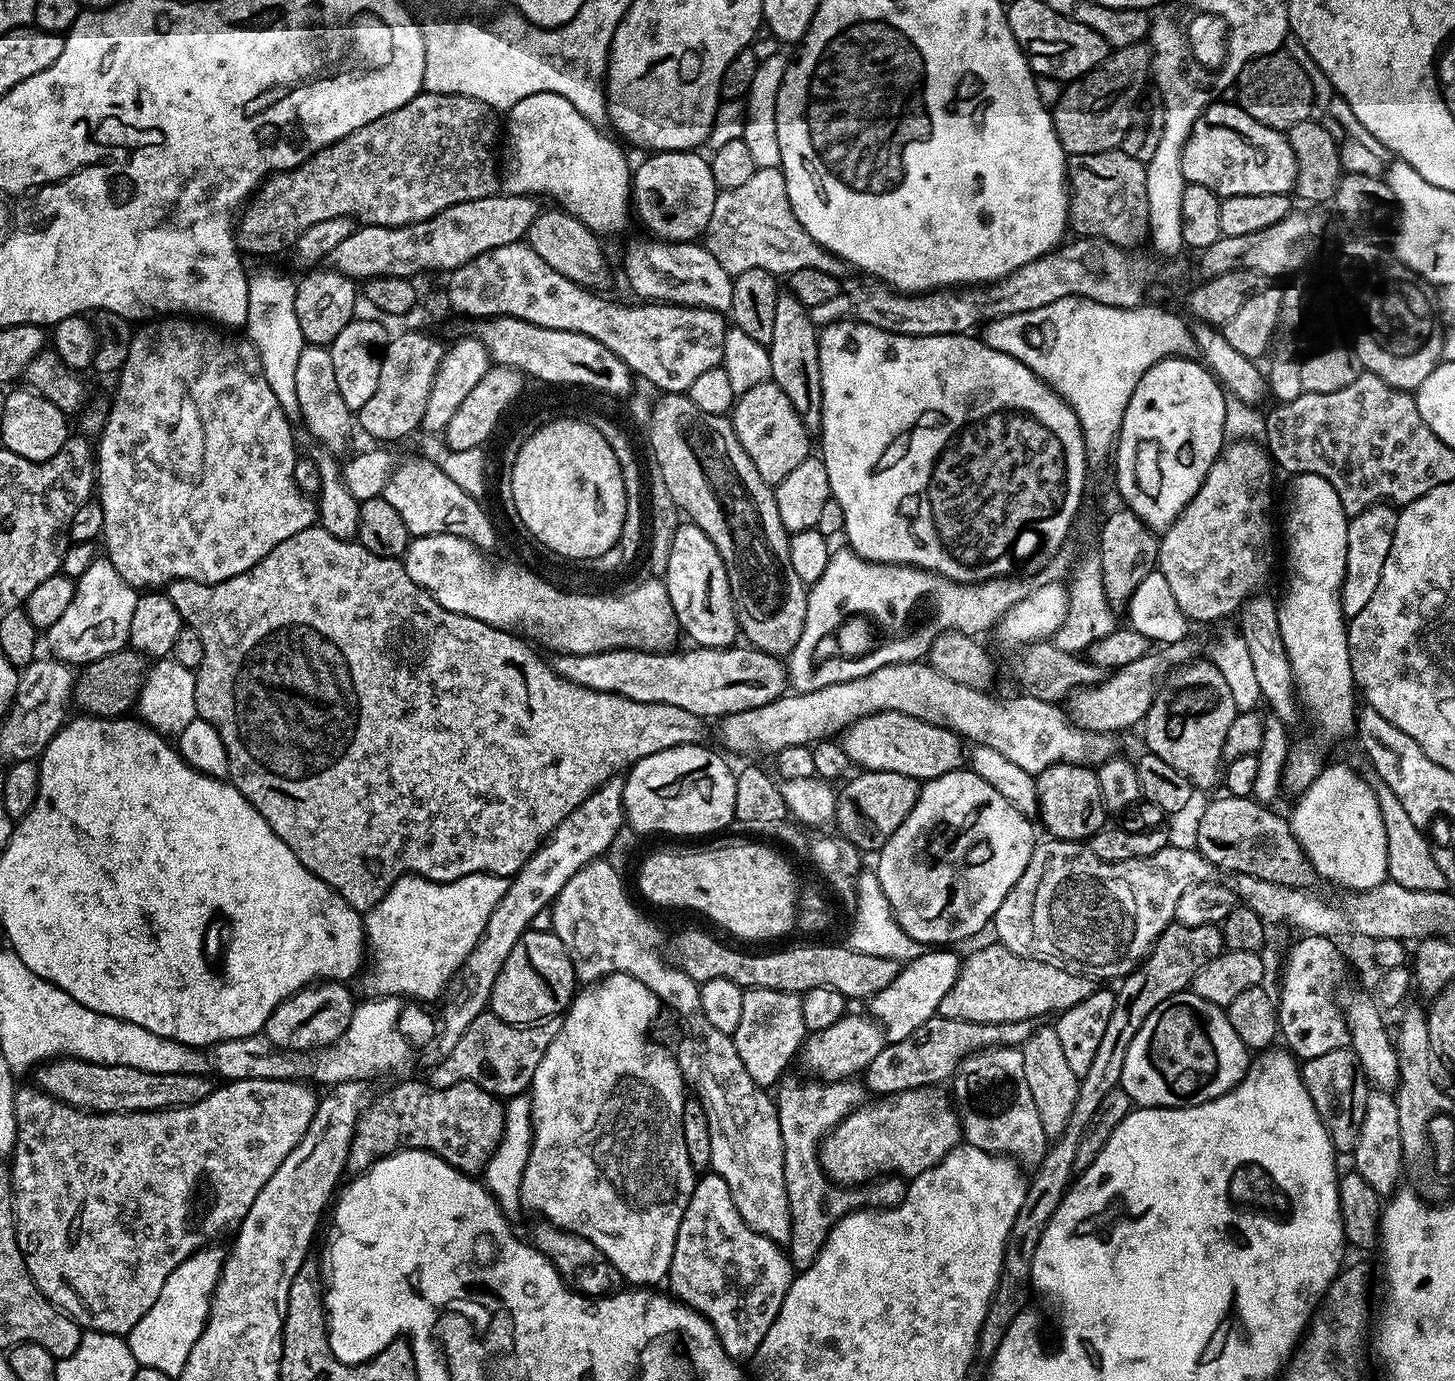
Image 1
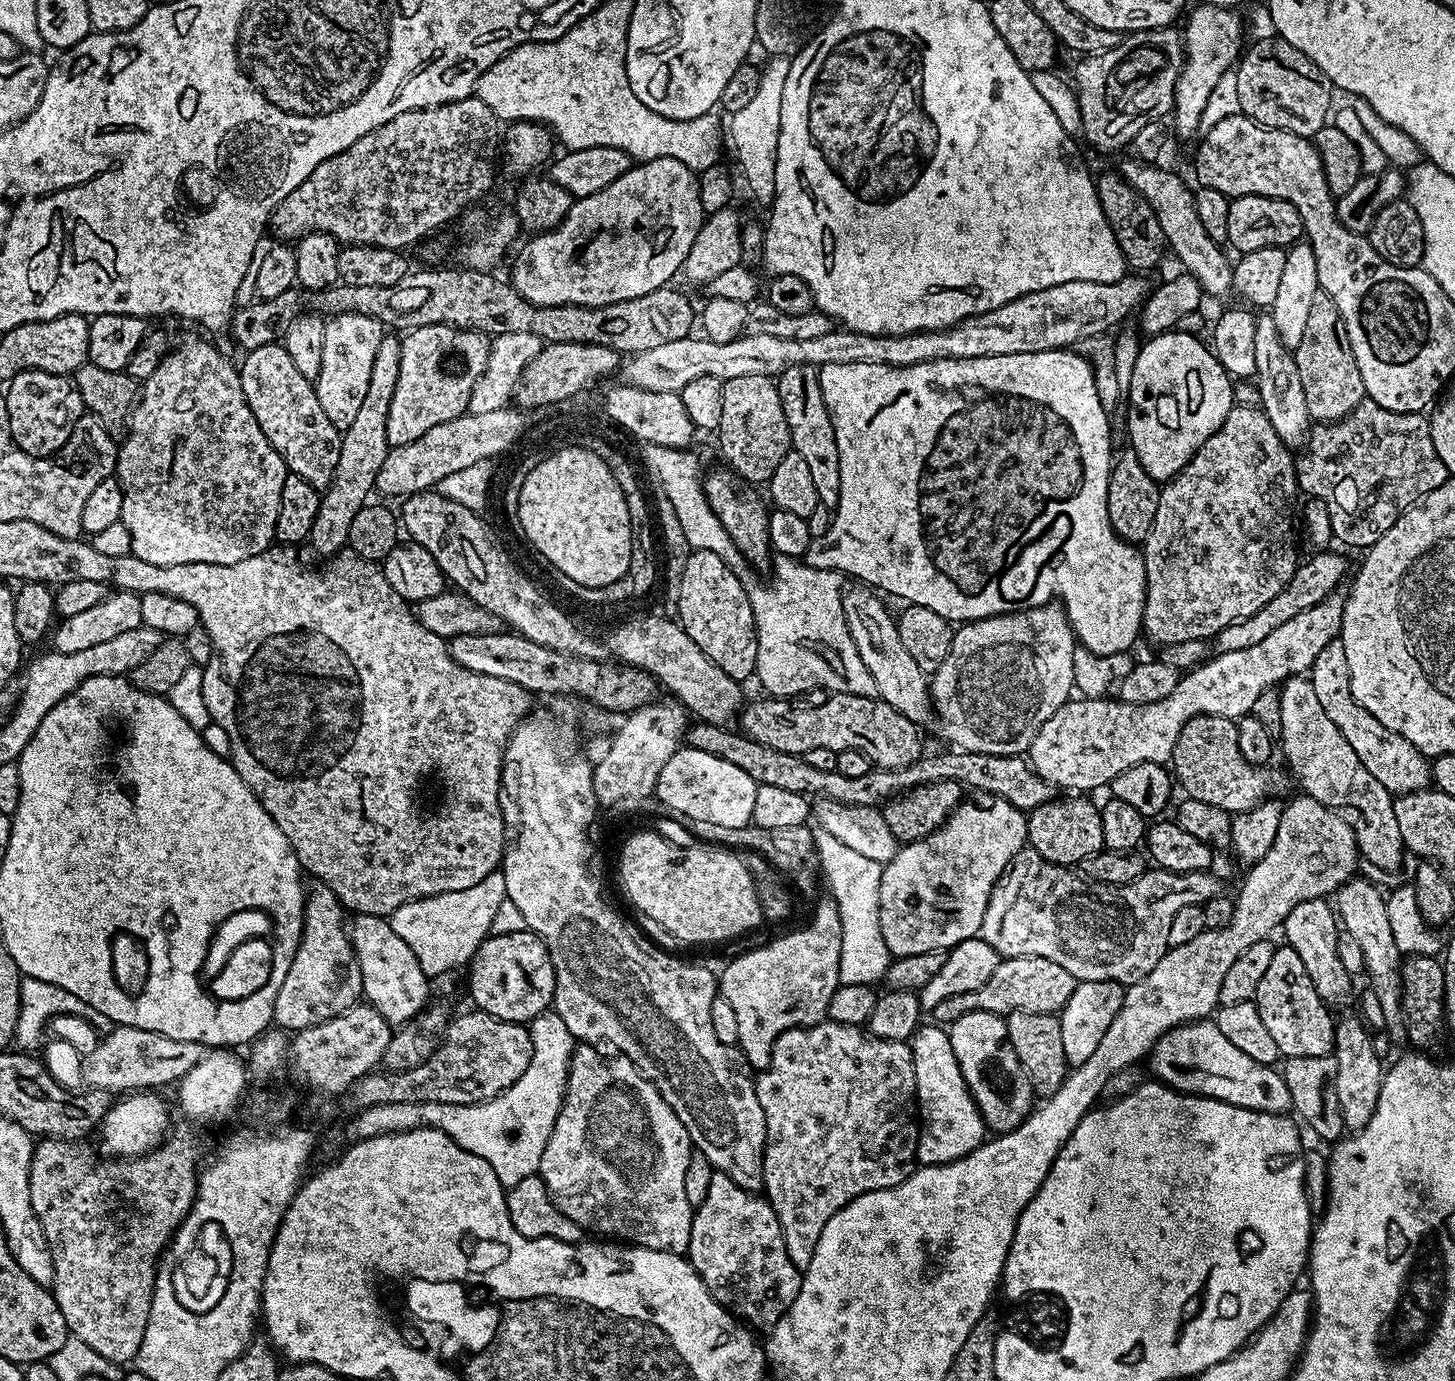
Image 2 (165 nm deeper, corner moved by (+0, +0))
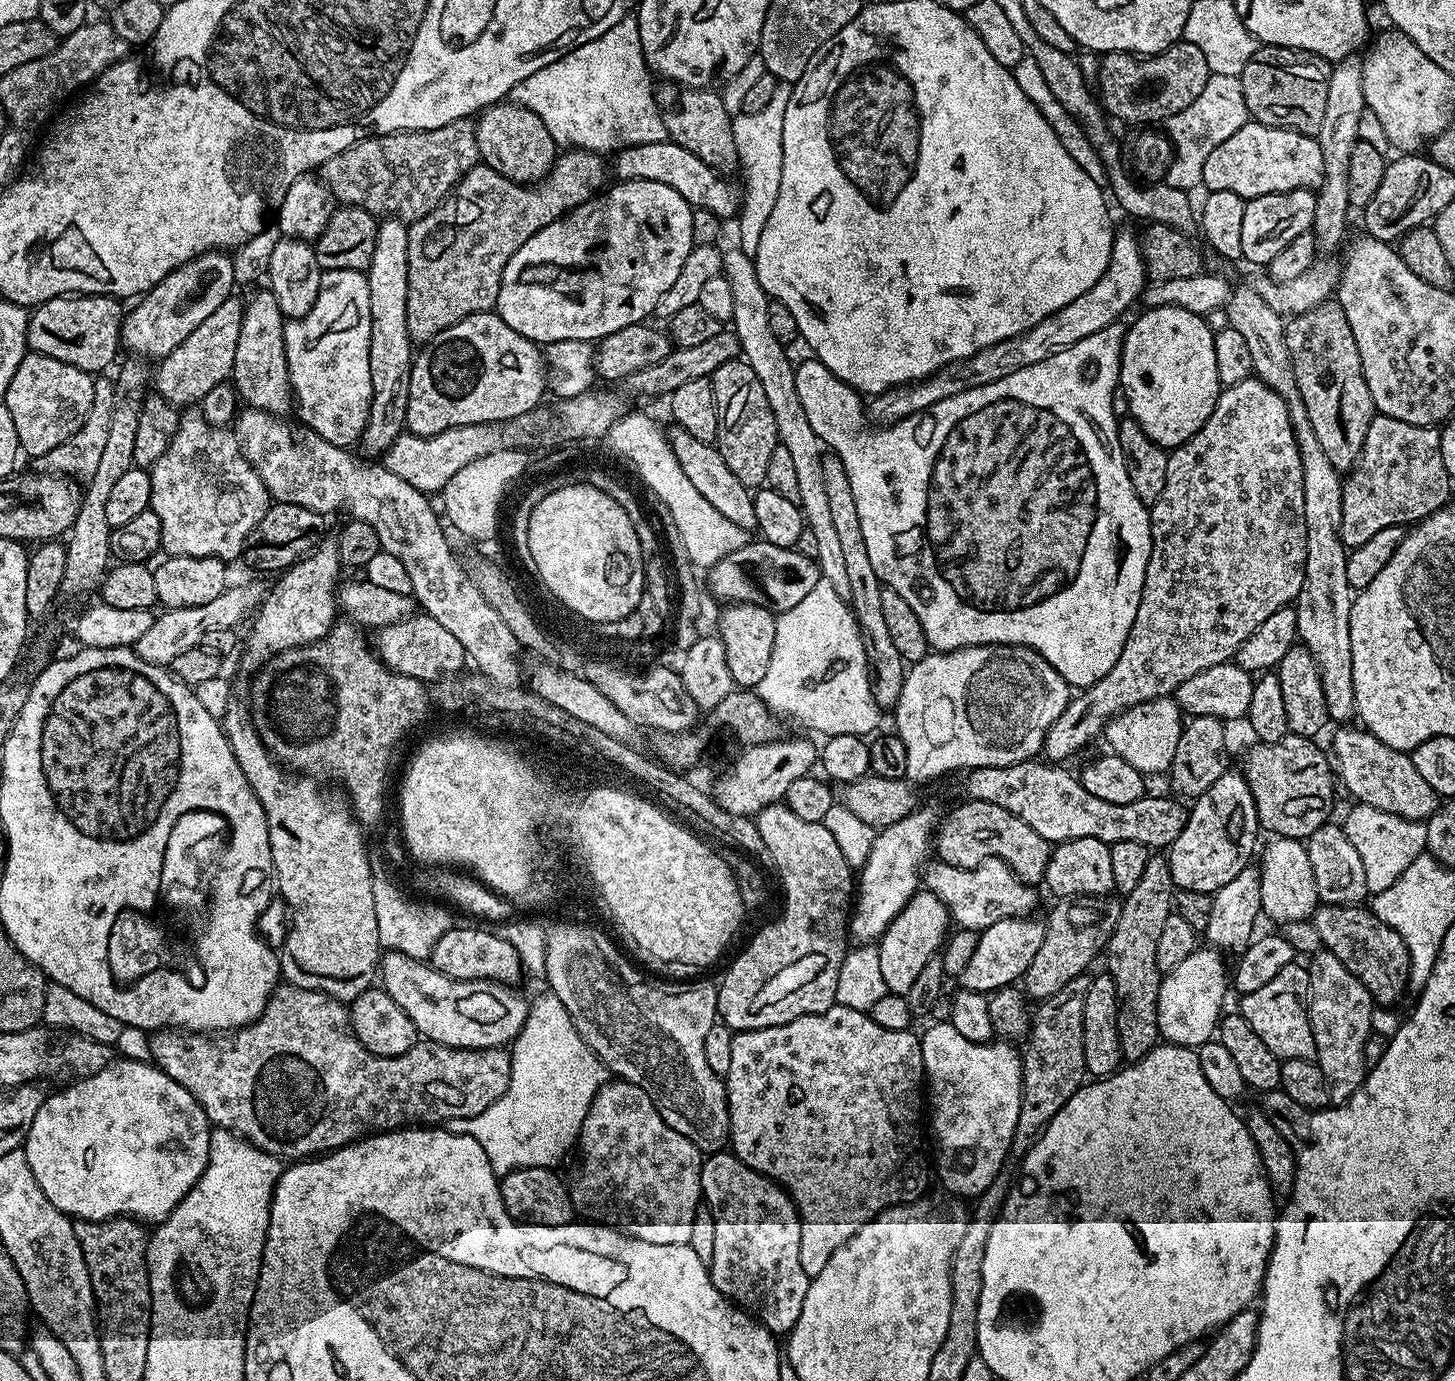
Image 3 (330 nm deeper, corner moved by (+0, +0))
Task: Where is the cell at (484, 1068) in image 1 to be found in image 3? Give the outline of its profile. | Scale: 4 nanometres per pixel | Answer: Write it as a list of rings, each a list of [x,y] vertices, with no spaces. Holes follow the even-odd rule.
[[[284,982],[273,987],[268,1003],[264,1005],[264,1012],[257,1020],[244,1025],[243,1028],[234,1028],[226,1032],[189,1032],[187,1030],[156,1030],[151,1033],[152,1041],[148,1048],[152,1051],[151,1059],[156,1067],[160,1068],[167,1076],[174,1078],[195,1100],[200,1102],[204,1113],[209,1121],[219,1128],[225,1128],[228,1132],[235,1132],[243,1140],[249,1140],[255,1148],[261,1148],[269,1152],[271,1156],[281,1158],[312,1158],[317,1154],[327,1154],[335,1149],[343,1148],[345,1144],[351,1144],[357,1140],[363,1140],[369,1134],[379,1134],[389,1130],[399,1130],[405,1126],[435,1125],[437,1122],[449,1120],[468,1120],[471,1116],[482,1114],[510,1086],[510,1074],[512,1073],[512,1057],[504,1048],[451,1048],[442,1046],[433,1040],[417,1042],[413,1048],[401,1056],[379,1056],[374,1054],[358,1038],[352,1035],[350,1027],[350,1012],[341,1001],[333,996],[327,996],[324,992],[311,992],[305,988],[299,988],[293,984]]]

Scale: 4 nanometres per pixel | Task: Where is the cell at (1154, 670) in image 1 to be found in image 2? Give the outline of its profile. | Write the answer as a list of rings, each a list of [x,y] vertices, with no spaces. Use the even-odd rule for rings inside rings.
[[[1317,551],[1315,553],[1317,556],[1310,557],[1305,564],[1303,561],[1297,567],[1290,582],[1286,582],[1286,586],[1282,586],[1282,590],[1278,590],[1278,594],[1274,594],[1274,598],[1270,598],[1266,606],[1262,606],[1262,610],[1250,614],[1250,618],[1239,620],[1222,629],[1214,637],[1215,651],[1221,653],[1230,650],[1247,650],[1248,647],[1262,642],[1262,638],[1268,637],[1274,630],[1278,630],[1278,626],[1290,622],[1290,618],[1302,614],[1302,610],[1310,610],[1316,604],[1322,603],[1328,596],[1333,595],[1339,589],[1336,587],[1343,582],[1344,575],[1348,572],[1348,564],[1338,553],[1332,551]]]

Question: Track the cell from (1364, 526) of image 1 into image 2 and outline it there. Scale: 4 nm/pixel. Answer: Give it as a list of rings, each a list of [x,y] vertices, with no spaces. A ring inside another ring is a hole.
[[[1333,594],[1323,600],[1322,603],[1316,604],[1310,610],[1302,610],[1302,614],[1297,614],[1295,618],[1290,618],[1290,622],[1284,623],[1282,626],[1278,626],[1278,630],[1274,630],[1266,638],[1262,638],[1262,642],[1258,642],[1254,646],[1250,646],[1247,650],[1230,650],[1229,652],[1221,652],[1213,655],[1205,662],[1197,667],[1194,667],[1187,674],[1181,675],[1180,682],[1177,685],[1176,691],[1170,694],[1166,698],[1162,698],[1158,702],[1150,702],[1148,705],[1130,705],[1121,701],[1119,698],[1072,698],[1066,701],[1062,707],[1058,708],[1051,718],[1039,728],[1038,734],[1035,736],[1034,742],[1028,751],[1028,761],[1031,764],[1033,771],[1053,788],[1060,790],[1060,788],[1070,788],[1072,792],[1080,792],[1086,788],[1088,790],[1094,790],[1102,786],[1107,787],[1114,779],[1119,776],[1122,771],[1128,768],[1150,761],[1152,763],[1158,763],[1165,765],[1169,763],[1172,758],[1174,746],[1177,744],[1178,734],[1185,728],[1186,722],[1190,722],[1196,716],[1216,715],[1222,718],[1228,718],[1230,720],[1236,720],[1239,717],[1247,716],[1252,711],[1254,701],[1262,694],[1262,690],[1271,688],[1273,686],[1279,686],[1284,683],[1290,676],[1299,676],[1307,673],[1314,666],[1314,658],[1318,658],[1318,654],[1322,654],[1322,650],[1326,650],[1326,646],[1330,646],[1332,640],[1337,639],[1340,634],[1340,627],[1342,626],[1342,618],[1344,617],[1344,602],[1345,597],[1340,594]]]

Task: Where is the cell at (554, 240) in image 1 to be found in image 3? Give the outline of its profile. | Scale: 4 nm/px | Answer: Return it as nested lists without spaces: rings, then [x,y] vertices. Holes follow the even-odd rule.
[[[511,102],[494,104],[479,113],[475,126],[481,161],[514,182],[535,184],[548,175],[556,162],[558,146],[554,138],[550,138],[550,130],[546,130],[542,118],[526,110],[526,106]]]

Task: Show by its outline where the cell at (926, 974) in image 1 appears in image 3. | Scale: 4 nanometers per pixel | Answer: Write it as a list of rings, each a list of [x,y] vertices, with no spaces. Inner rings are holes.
[[[1011,916],[1002,922],[994,922],[994,926],[984,929],[980,933],[978,948],[974,950],[970,962],[966,962],[966,968],[958,977],[959,987],[993,994],[1000,988],[1015,985],[1027,972],[1030,962],[1034,962],[1034,954],[1038,954],[1042,946],[1044,924],[1032,919]]]

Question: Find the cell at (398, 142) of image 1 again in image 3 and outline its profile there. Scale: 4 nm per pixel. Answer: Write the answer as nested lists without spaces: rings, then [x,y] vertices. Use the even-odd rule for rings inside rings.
[[[471,119],[446,122],[434,130],[367,136],[322,165],[322,179],[341,205],[353,204],[377,218],[421,220],[437,208],[470,169],[481,163]]]

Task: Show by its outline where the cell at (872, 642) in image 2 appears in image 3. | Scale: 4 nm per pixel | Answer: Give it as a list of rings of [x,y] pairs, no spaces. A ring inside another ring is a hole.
[[[732,246],[724,252],[722,274],[730,282],[730,291],[734,297],[734,314],[730,321],[731,331],[735,332],[740,342],[743,359],[748,361],[750,370],[758,374],[758,382],[762,382],[762,390],[766,393],[766,402],[770,402],[770,410],[774,414],[776,438],[779,443],[790,450],[790,459],[794,461],[794,475],[798,478],[798,498],[800,513],[804,515],[806,527],[818,542],[818,554],[815,561],[821,577],[832,583],[838,595],[847,597],[846,565],[840,539],[830,515],[830,505],[826,495],[826,486],[822,483],[821,458],[822,445],[818,434],[814,434],[810,421],[806,419],[806,410],[802,410],[802,402],[798,402],[798,390],[794,387],[796,364],[788,357],[789,349],[774,334],[770,334],[770,298],[766,290],[762,290],[762,282],[758,282],[756,261],[747,256],[738,246]]]

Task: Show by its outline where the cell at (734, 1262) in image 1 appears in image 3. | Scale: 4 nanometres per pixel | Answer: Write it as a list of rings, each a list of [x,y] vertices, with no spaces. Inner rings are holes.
[[[728,1150],[713,1152],[701,1163],[700,1191],[703,1203],[714,1218],[714,1258],[710,1265],[712,1285],[773,1334],[791,1332],[798,1322],[798,1314],[802,1314],[802,1302],[810,1279],[806,1270],[802,1270],[802,1262],[798,1262],[800,1219],[794,1202],[776,1181],[746,1166]]]

